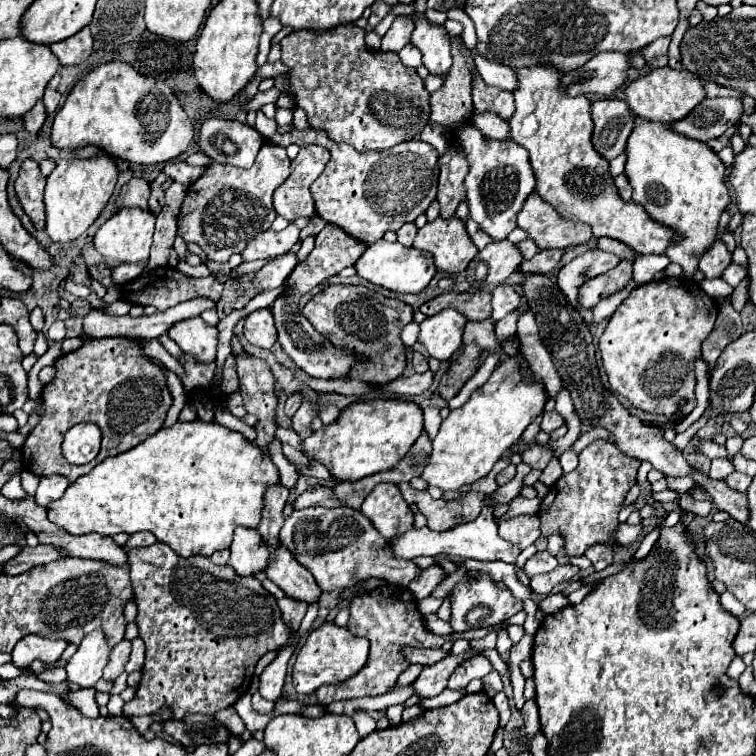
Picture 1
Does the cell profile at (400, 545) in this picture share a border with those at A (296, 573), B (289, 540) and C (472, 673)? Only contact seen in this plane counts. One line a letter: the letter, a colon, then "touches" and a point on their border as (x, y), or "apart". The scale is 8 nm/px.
A: apart
B: touches (394, 555)
C: apart

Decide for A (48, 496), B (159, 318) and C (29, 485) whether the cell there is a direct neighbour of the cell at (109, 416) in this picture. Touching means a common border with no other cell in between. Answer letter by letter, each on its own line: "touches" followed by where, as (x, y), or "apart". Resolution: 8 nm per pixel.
A: touches (57, 474)
B: touches (117, 337)
C: touches (32, 472)

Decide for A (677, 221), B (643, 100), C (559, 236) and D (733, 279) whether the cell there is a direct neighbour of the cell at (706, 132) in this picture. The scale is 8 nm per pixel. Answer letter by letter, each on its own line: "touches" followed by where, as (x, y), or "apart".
A: touches (686, 135)
B: touches (688, 113)
C: apart
D: apart

